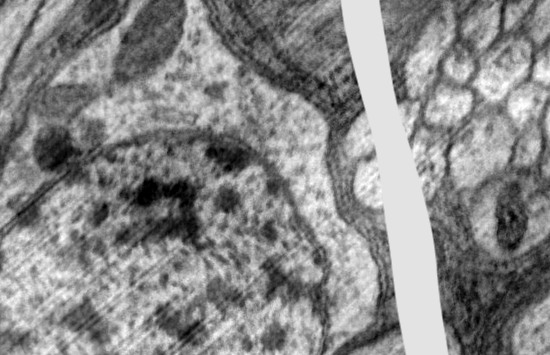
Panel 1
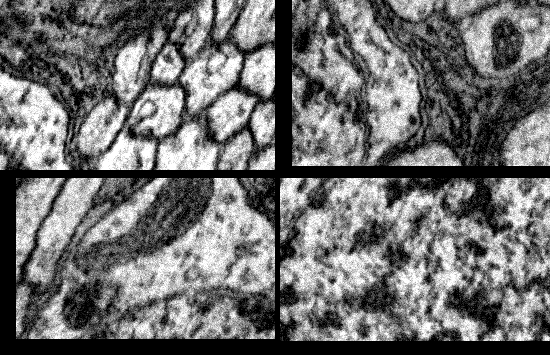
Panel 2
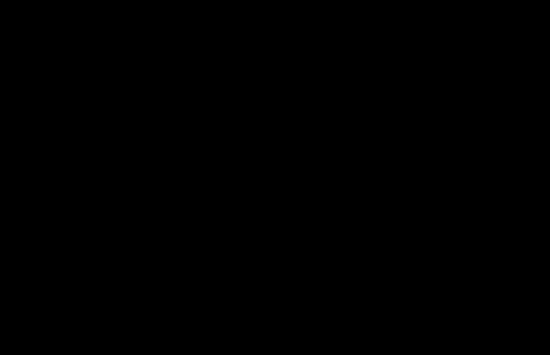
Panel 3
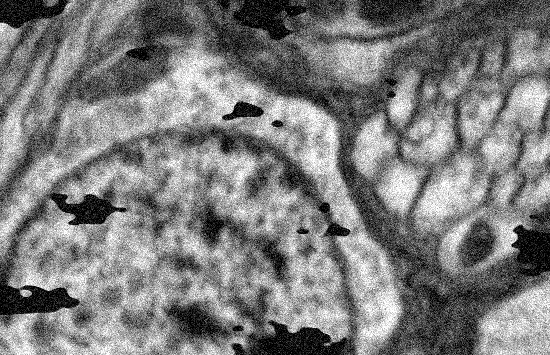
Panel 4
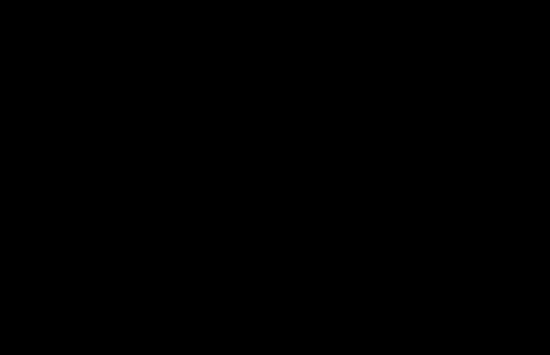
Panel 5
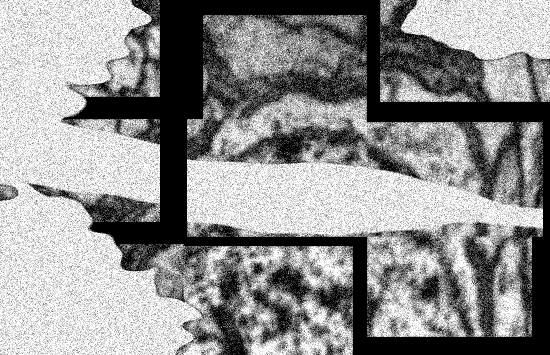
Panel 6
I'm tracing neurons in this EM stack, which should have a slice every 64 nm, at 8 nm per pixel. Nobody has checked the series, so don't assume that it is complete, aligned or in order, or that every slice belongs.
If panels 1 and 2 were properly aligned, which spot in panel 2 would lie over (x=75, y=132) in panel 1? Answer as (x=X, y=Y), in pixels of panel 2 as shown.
(x=104, y=291)

